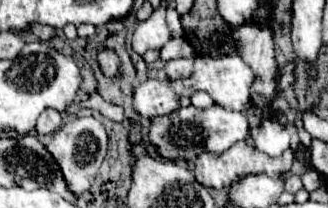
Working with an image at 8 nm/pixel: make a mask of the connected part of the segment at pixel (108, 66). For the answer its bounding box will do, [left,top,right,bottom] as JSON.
[96,47,120,79]

